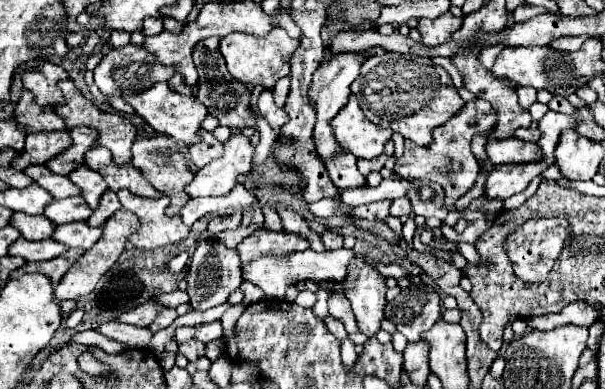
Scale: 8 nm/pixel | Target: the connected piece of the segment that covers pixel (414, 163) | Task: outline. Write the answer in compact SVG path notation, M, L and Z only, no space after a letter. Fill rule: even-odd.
M474 99L474 101L466 103L458 111L458 115L454 115L448 123L444 123L432 131L432 143L430 145L418 147L416 143L406 141L404 155L396 161L394 173L400 179L428 177L430 181L440 183L446 191L446 205L454 205L464 193L468 193L474 187L476 175L478 175L478 161L470 151L470 139L476 133L490 135L492 127L494 127L494 119L496 119L494 109L484 99Z

